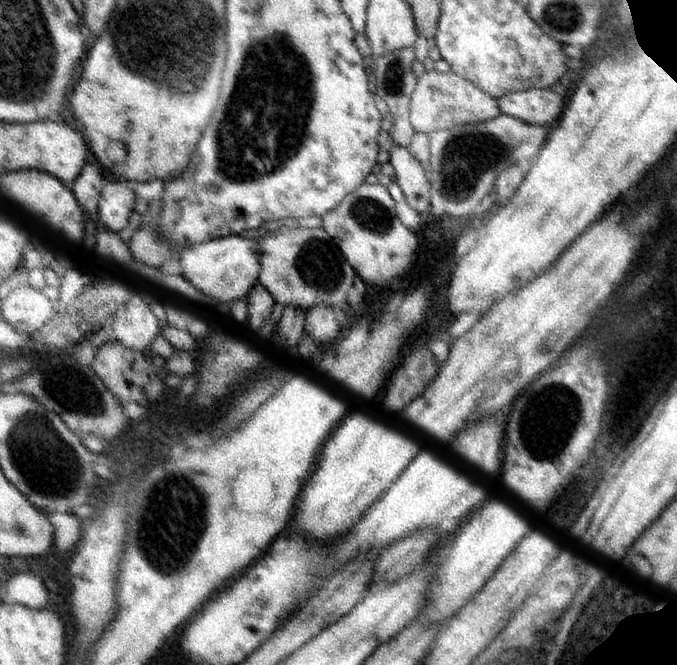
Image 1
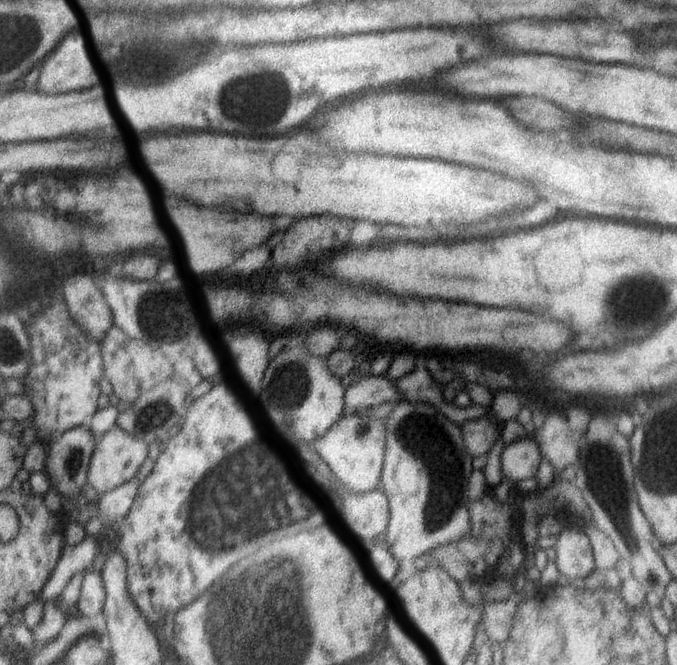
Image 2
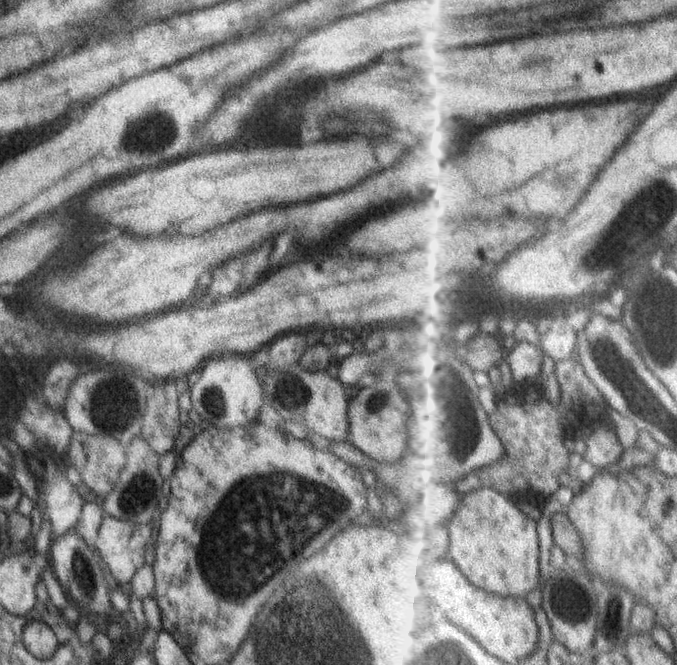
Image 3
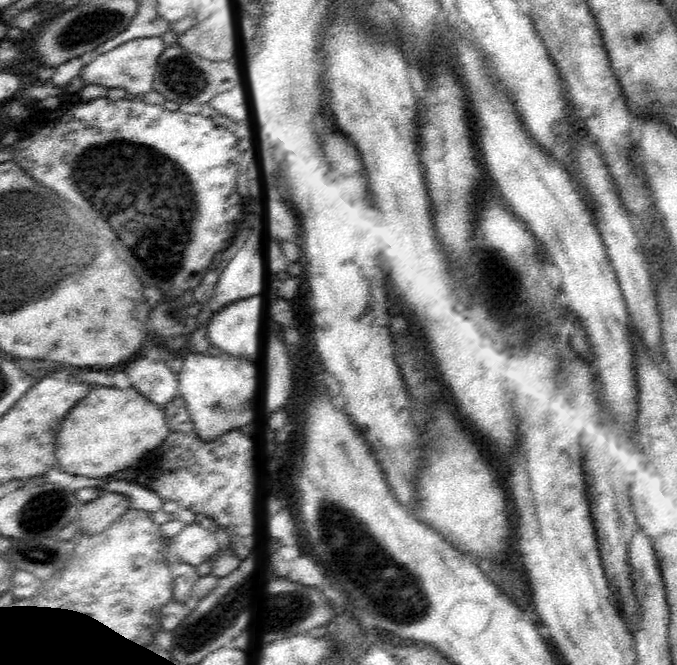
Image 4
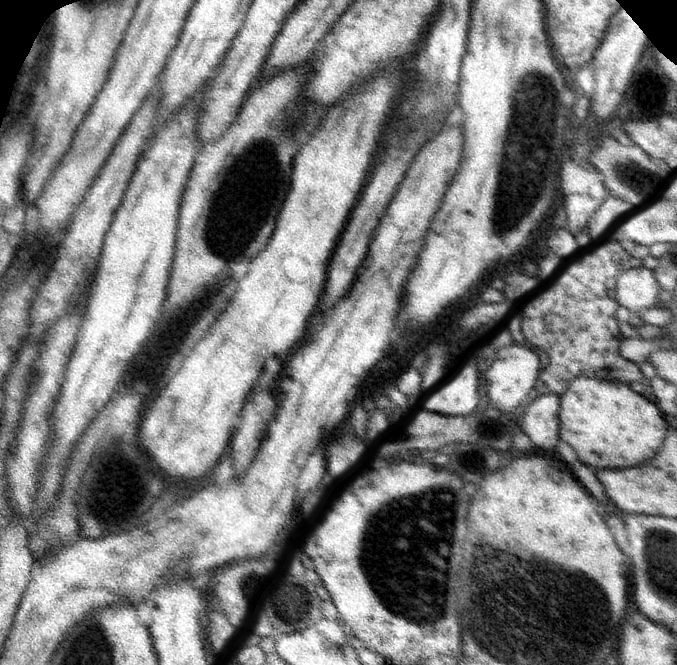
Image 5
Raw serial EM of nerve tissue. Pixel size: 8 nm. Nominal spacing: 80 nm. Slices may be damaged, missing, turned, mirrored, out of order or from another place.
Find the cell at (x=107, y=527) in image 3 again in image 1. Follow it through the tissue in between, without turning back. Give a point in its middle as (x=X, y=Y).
(x=389, y=26)

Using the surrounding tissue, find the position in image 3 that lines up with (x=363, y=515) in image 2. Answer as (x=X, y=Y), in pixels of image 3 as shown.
(x=403, y=482)

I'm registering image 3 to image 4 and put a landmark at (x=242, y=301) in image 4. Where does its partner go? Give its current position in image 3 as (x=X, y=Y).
(x=357, y=429)

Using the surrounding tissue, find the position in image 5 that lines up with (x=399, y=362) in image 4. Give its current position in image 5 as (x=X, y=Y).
(x=363, y=253)

